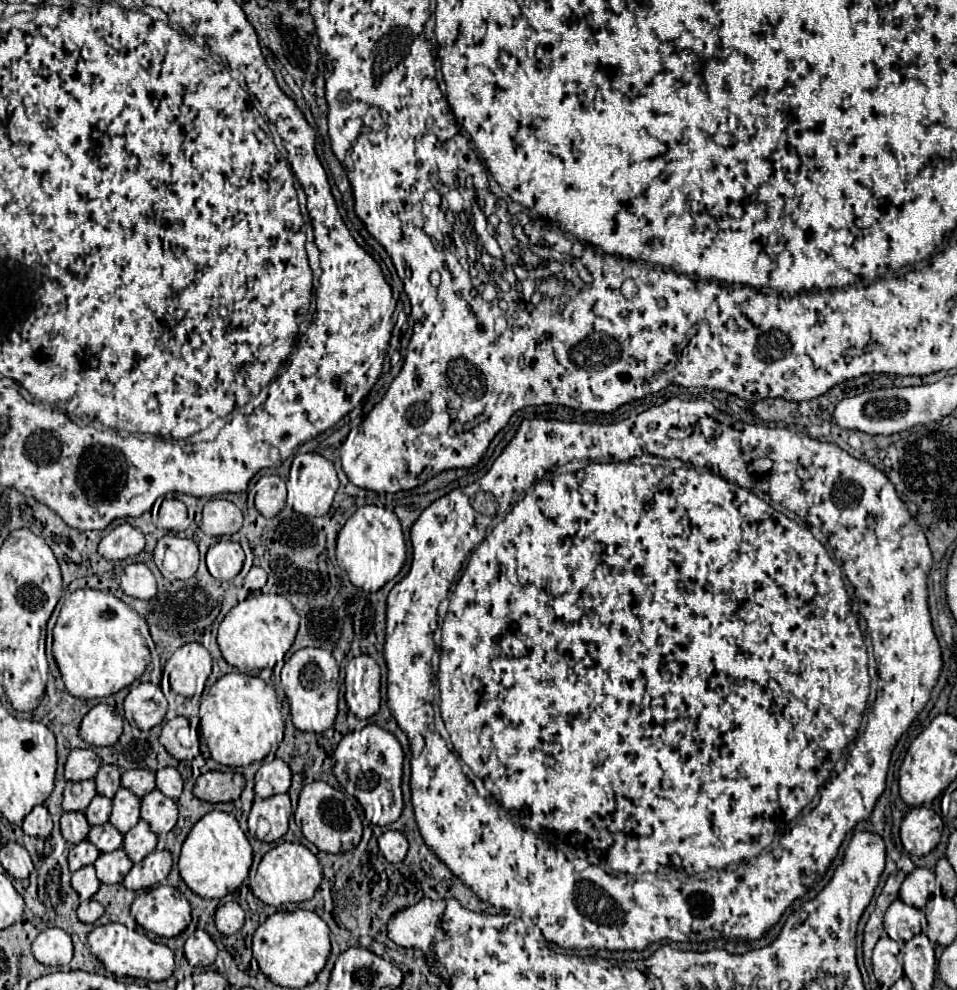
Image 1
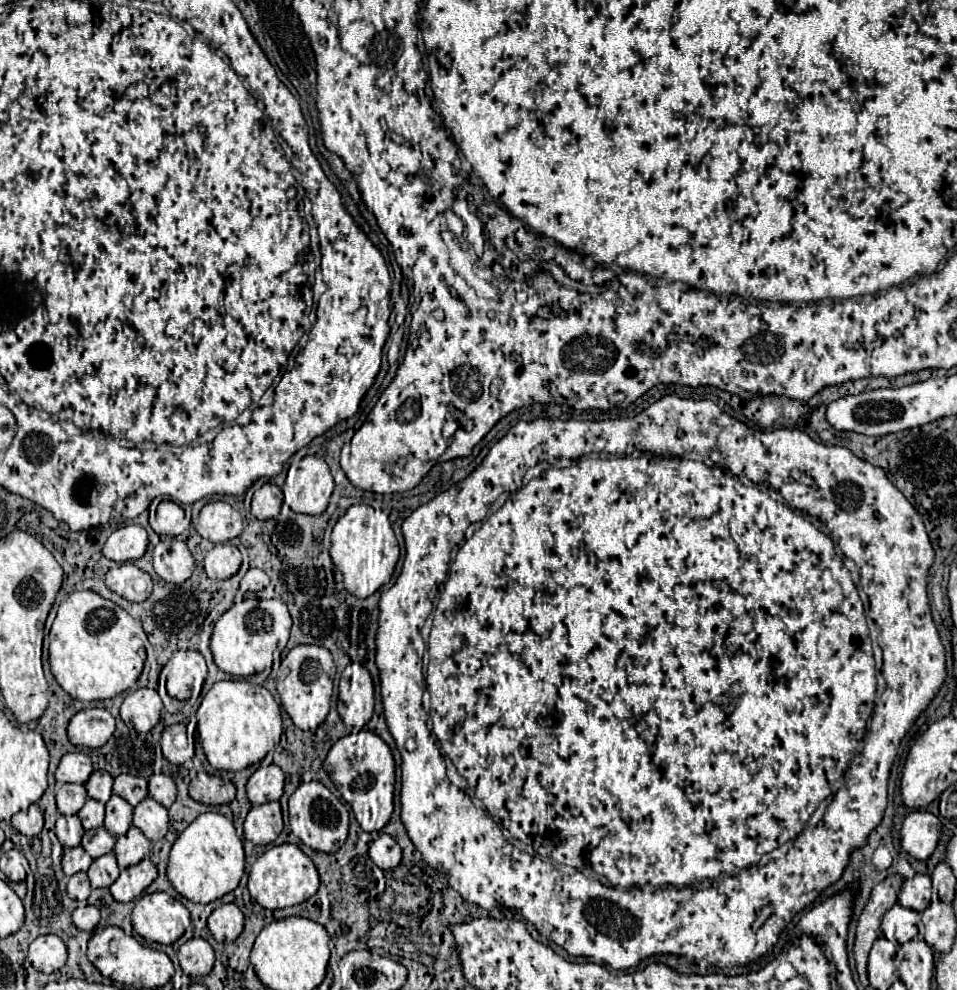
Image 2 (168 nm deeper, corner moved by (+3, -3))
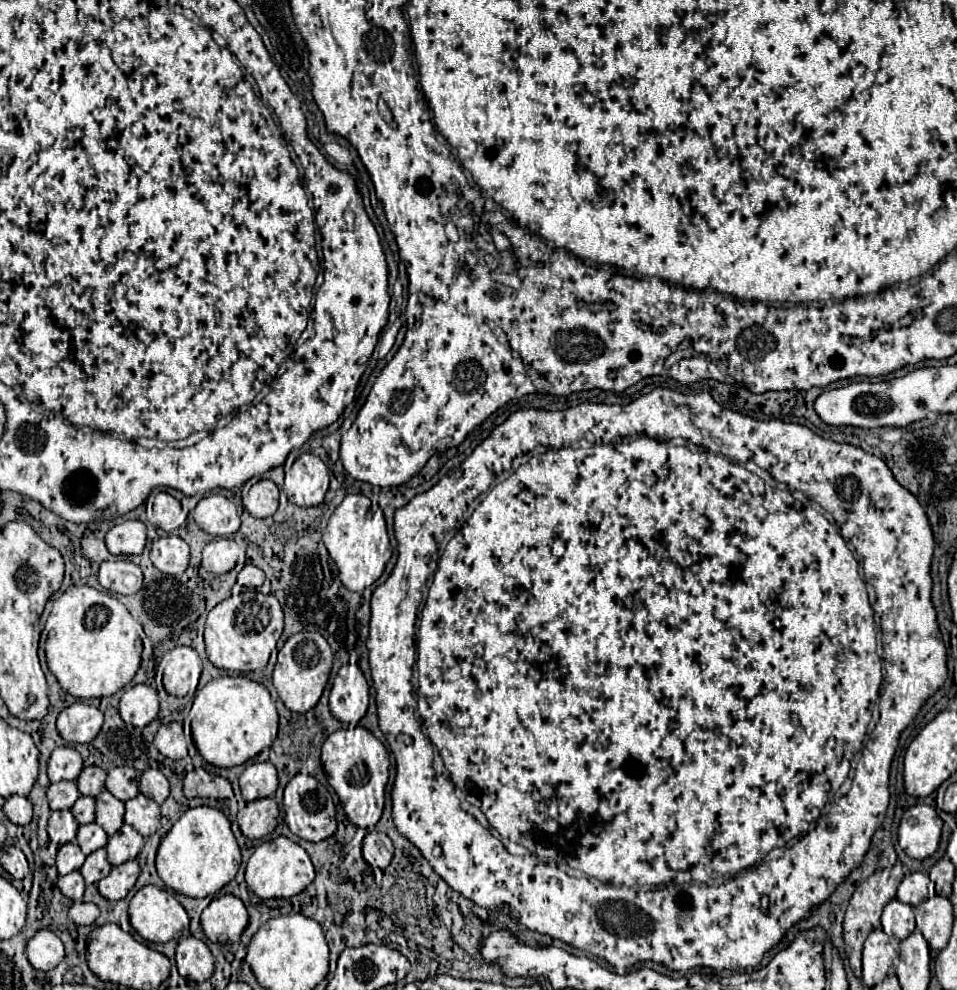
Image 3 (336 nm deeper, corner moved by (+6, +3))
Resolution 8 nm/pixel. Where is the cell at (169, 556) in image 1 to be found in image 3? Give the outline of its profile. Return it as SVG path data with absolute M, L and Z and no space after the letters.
M165 535L153 541L153 565L165 575L181 575L189 567L189 545L177 535Z

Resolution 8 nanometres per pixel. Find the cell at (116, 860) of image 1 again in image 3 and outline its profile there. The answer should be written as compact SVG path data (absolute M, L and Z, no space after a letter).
M105 849L93 851L93 853L85 859L85 863L83 863L83 867L81 867L81 875L83 875L83 879L85 879L87 885L101 881L103 877L109 875L109 871L111 871L111 865L109 865L109 861L107 861Z

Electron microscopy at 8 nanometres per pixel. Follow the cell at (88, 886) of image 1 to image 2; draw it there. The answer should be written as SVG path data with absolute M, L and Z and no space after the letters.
M76 873L68 879L68 897L76 899L80 903L86 903L90 893L92 893L92 887L90 887L86 873Z

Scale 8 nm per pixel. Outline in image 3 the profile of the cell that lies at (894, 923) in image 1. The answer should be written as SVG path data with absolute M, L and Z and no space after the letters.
M893 899L891 903L885 905L883 915L881 915L881 923L883 923L883 931L889 937L905 939L907 935L911 935L915 931L913 907L905 905L905 903L897 901L897 899Z

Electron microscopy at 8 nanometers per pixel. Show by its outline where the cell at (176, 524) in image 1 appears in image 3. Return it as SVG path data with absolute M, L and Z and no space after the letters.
M165 491L157 493L155 503L153 503L153 525L167 533L185 525L185 515L181 511L181 503L173 495L169 495Z

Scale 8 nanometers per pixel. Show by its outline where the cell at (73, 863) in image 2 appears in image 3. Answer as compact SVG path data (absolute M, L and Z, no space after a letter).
M77 843L61 845L59 847L59 853L57 853L57 871L63 877L63 875L67 875L71 871L81 869L83 861L85 861L85 855L81 853L81 849L79 849Z

